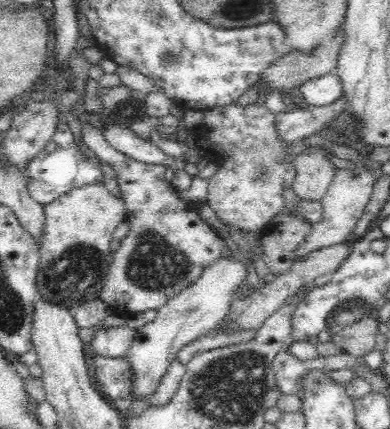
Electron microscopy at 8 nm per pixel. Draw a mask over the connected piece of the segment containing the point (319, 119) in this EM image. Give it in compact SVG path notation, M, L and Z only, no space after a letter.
M343 92L332 104L292 108L289 112L281 112L275 116L277 133L289 145L302 142L304 138L319 133L324 127L329 126L348 108L347 95Z

